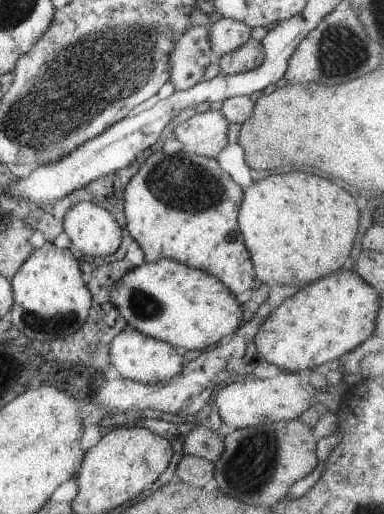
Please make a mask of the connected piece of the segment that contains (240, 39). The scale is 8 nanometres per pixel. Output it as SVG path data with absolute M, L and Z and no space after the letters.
M221 18L215 24L210 24L209 28L211 50L219 57L233 52L252 39L251 28L231 18Z

